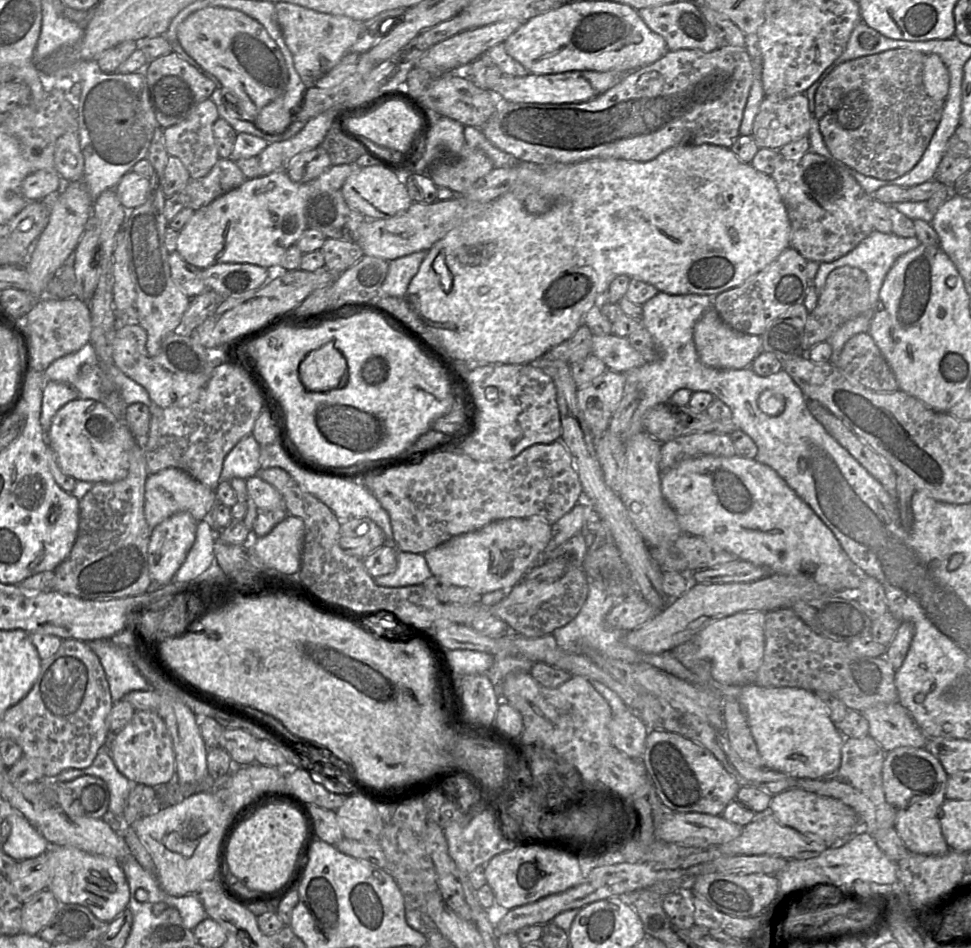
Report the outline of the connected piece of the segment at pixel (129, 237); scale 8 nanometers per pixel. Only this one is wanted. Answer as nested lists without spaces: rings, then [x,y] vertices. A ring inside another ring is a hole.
[[[159,127],[153,136],[147,155],[153,167],[148,198],[143,205],[127,212],[122,228],[136,292],[132,321],[146,331],[146,348],[150,356],[159,353],[162,341],[168,334],[180,330],[182,317],[190,304],[190,298],[179,289],[171,277],[169,253],[165,247],[165,233],[169,222],[164,215],[166,197],[163,193],[163,185],[168,157],[163,128]]]

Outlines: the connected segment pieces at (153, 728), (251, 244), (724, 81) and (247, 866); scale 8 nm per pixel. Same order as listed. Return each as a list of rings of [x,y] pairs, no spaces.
[[[137,710],[130,722],[108,742],[117,769],[132,783],[164,787],[175,778],[173,743],[164,720],[157,712]]]
[[[355,162],[332,165],[317,178],[305,183],[292,181],[286,171],[246,179],[239,187],[194,211],[179,231],[175,251],[186,262],[200,269],[206,269],[218,263],[248,263],[278,271],[286,250],[295,245],[307,229],[305,208],[308,202],[321,193],[340,190],[346,179],[360,168]]]
[[[726,46],[712,52],[673,50],[653,64],[625,74],[619,83],[589,101],[540,104],[498,99],[498,110],[481,130],[493,145],[509,153],[514,162],[541,165],[571,164],[592,158],[645,162],[681,145],[713,144],[730,148],[739,136],[752,81],[752,59],[746,48]]]
[[[274,801],[260,807],[242,822],[233,834],[227,851],[229,882],[240,895],[251,897],[257,891],[274,891],[289,879],[298,849],[305,836],[301,814],[284,801]]]

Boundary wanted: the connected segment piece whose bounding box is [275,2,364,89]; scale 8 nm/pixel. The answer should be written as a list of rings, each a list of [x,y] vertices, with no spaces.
[[[287,2],[275,4],[277,22],[292,54],[304,89],[330,72],[346,56],[363,32],[363,23],[345,16],[319,13]]]

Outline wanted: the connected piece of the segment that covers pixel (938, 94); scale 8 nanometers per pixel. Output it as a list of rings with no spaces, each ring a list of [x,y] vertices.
[[[935,53],[924,56],[923,85],[926,93],[934,100],[946,100],[950,75],[941,57]]]

